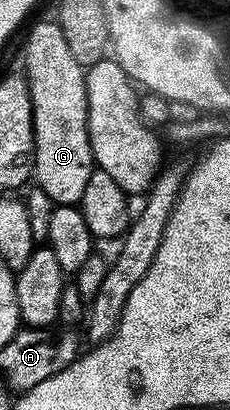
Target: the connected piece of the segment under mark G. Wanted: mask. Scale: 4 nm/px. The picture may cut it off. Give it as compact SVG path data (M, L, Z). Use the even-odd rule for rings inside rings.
M58 21L39 22L28 32L23 46L23 70L33 112L34 185L40 186L55 206L78 206L81 196L85 196L89 176L97 167L87 127L85 67L77 64Z

